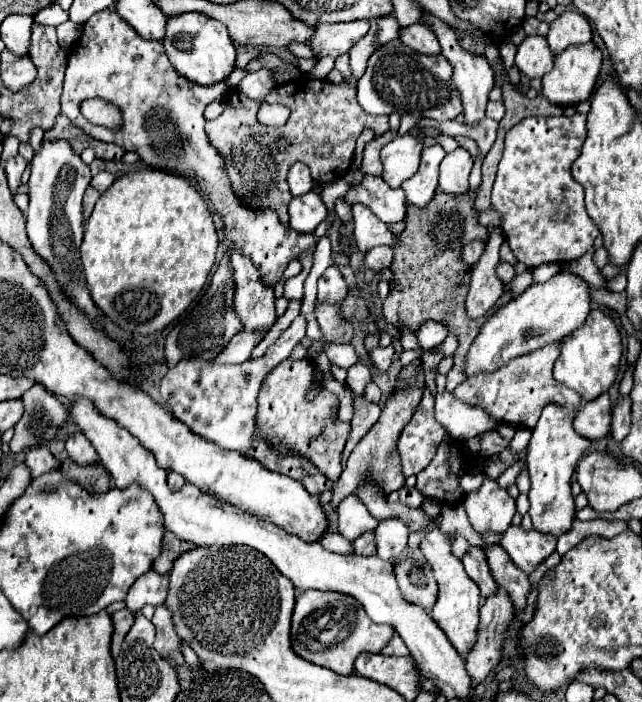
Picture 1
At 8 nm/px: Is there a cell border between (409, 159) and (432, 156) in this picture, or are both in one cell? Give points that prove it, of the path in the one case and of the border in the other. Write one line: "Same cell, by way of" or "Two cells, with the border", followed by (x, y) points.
Two cells, with the border (401, 189), (402, 184), (408, 178), (411, 178), (413, 173), (418, 171), (423, 147)

